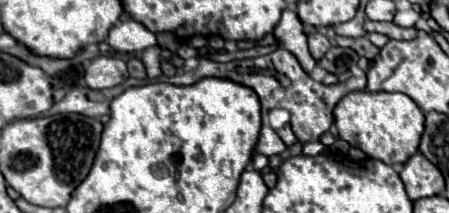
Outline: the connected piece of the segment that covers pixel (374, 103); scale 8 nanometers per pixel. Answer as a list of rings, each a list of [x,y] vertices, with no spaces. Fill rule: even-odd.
[[[351,92],[335,106],[333,116],[339,138],[385,164],[407,162],[417,152],[425,128],[423,110],[401,92]]]

